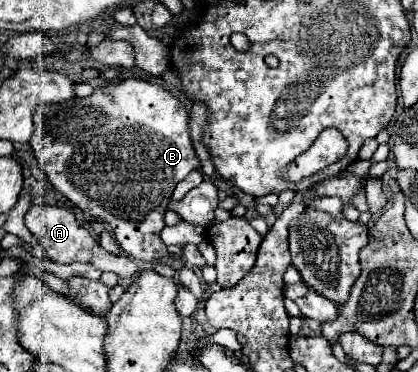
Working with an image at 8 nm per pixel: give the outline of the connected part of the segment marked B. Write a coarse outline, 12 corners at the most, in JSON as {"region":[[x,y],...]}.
{"region":[[125,79],[41,105],[51,185],[129,257],[199,167],[187,107]]}

